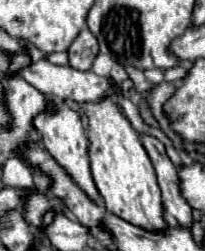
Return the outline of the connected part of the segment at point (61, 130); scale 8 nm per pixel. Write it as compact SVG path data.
M53 102L51 104L51 112L43 112L41 116L35 118L35 128L41 132L43 136L43 146L45 150L59 162L61 168L65 168L65 172L73 178L73 182L93 200L93 202L101 202L101 194L93 182L91 170L89 170L89 142L85 136L85 128L81 124L81 116L77 114L77 110L61 104L61 102Z

